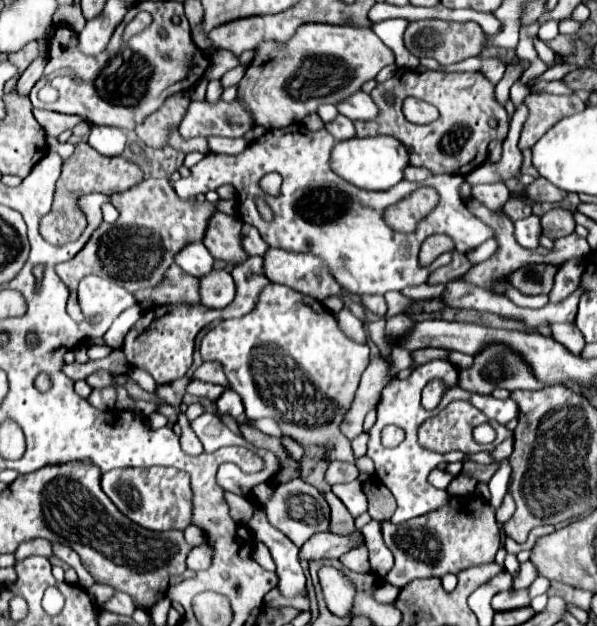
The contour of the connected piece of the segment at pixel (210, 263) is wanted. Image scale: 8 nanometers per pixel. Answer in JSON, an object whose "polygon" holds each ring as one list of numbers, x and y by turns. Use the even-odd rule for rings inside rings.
{"polygon":[[202,241,188,243,182,251,178,251,174,261,188,275,194,275,194,277,202,277,202,275,206,275,206,271,210,271,214,267,214,257,208,253,208,249,204,247]]}

